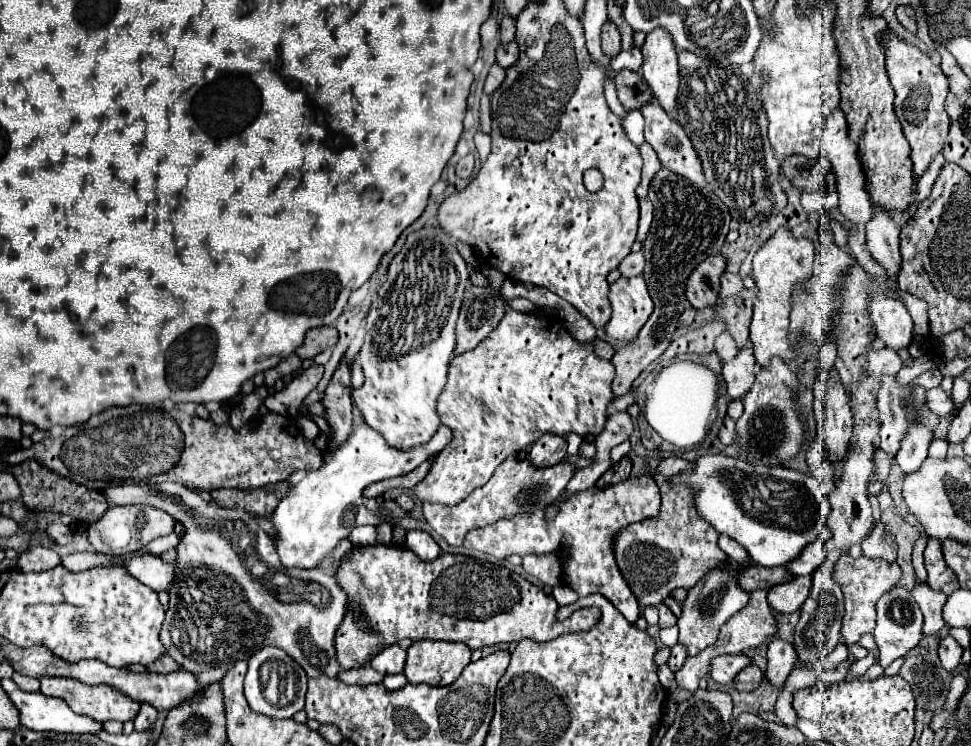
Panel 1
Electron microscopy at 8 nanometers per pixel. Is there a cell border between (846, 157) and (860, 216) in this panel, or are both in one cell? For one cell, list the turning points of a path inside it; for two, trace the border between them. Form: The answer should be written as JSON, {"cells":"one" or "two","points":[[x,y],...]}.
{"cells":"one","points":[[852,187]]}

